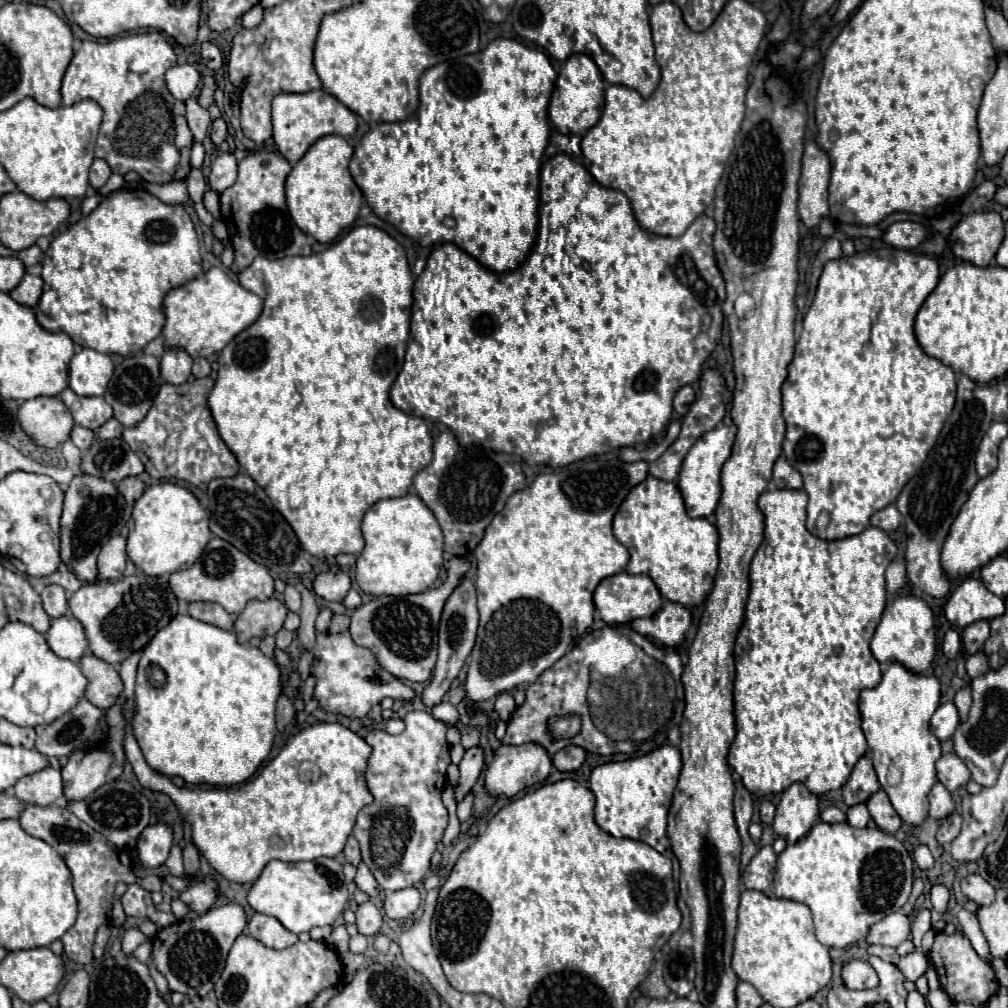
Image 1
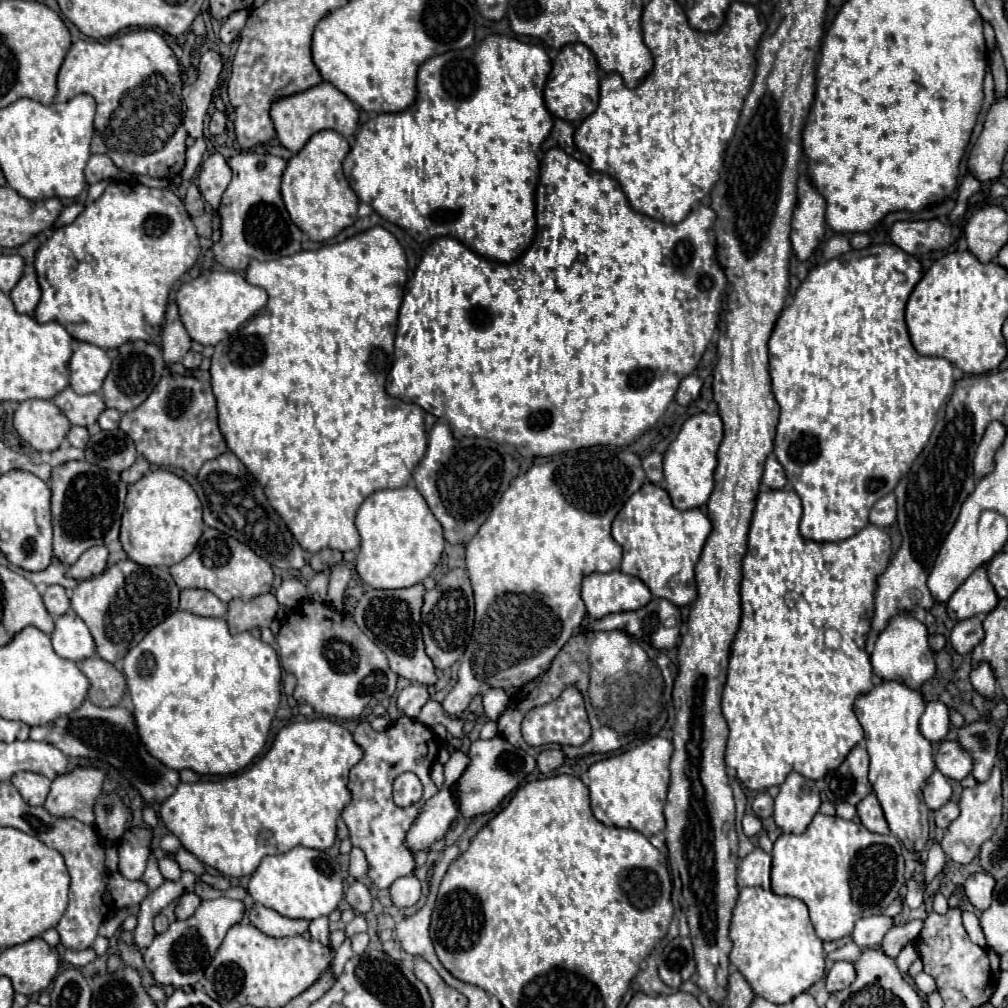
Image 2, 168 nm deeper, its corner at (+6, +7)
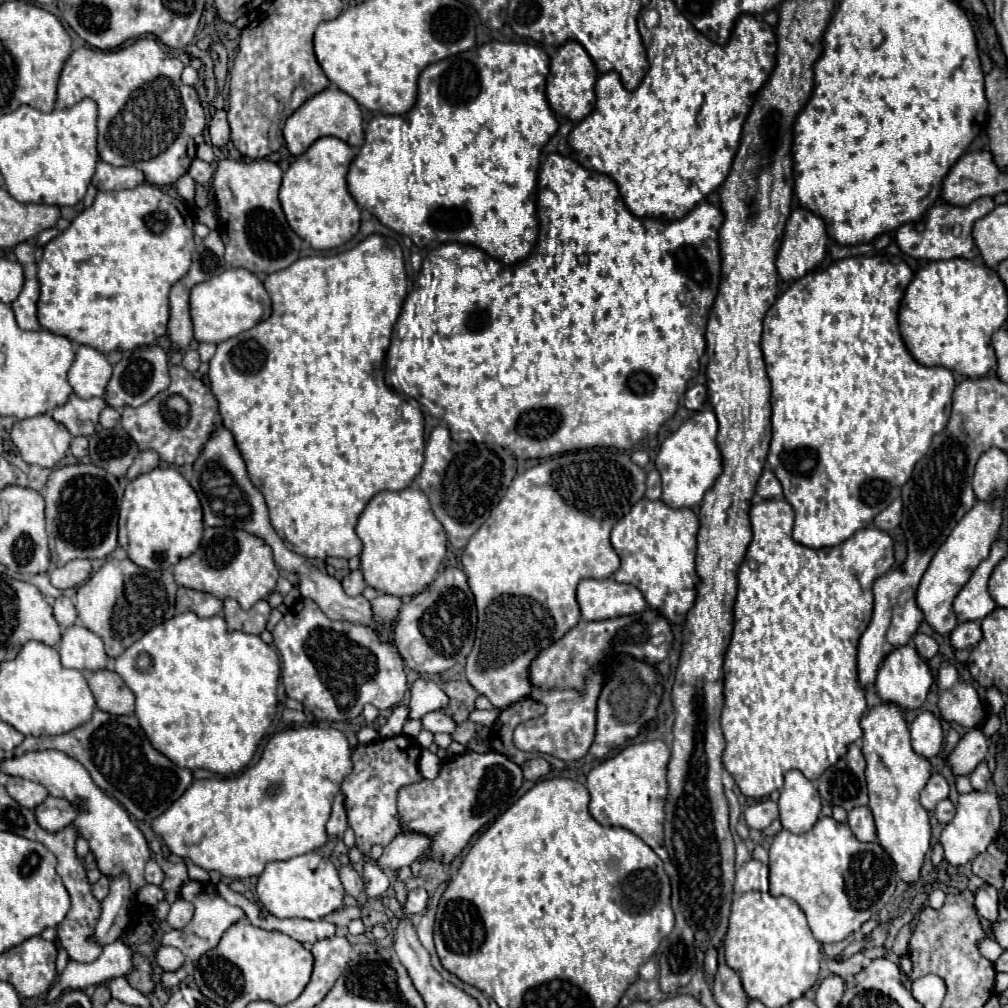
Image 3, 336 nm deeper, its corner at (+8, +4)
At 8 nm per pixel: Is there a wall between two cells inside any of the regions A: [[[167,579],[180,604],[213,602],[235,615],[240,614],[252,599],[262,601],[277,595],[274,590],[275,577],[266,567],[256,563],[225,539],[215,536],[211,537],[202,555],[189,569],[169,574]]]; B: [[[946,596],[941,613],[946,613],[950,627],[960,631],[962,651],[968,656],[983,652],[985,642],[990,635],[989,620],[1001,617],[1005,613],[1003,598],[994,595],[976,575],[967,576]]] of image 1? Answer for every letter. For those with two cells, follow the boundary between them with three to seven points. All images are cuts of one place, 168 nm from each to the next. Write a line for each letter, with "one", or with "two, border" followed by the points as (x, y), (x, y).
A: one
B: two, border (988, 620), (977, 620), (968, 624), (960, 631)

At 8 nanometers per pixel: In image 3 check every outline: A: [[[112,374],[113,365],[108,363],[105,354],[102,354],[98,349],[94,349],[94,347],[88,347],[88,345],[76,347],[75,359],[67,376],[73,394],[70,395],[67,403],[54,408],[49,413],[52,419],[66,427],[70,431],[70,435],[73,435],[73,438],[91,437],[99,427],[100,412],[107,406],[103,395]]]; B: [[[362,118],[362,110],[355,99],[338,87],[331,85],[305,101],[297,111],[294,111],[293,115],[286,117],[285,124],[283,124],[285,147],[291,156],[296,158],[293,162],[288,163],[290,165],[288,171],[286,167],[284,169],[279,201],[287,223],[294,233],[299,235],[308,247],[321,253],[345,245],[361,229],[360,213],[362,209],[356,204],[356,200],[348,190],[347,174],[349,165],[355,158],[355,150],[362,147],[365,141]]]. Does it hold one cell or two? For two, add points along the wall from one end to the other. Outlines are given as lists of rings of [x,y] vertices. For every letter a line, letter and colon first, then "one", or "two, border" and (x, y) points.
A: two, border (73, 394), (75, 393), (81, 398), (91, 398), (94, 396), (102, 398)
B: two, border (355, 149), (340, 138), (327, 135), (318, 138), (296, 157)

